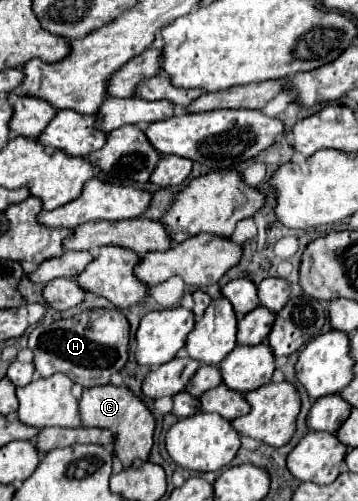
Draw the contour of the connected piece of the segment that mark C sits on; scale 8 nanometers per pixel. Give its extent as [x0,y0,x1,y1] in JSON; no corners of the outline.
[80,386,156,468]

